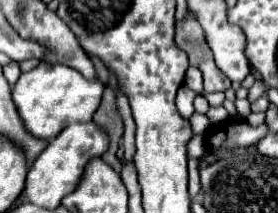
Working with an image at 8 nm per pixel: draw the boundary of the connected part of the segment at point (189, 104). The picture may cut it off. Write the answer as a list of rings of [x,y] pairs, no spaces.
[[[181,87],[179,89],[179,93],[177,93],[177,111],[185,117],[185,119],[189,119],[191,117],[191,113],[193,113],[193,97],[195,97],[195,93],[189,89],[189,87]]]

